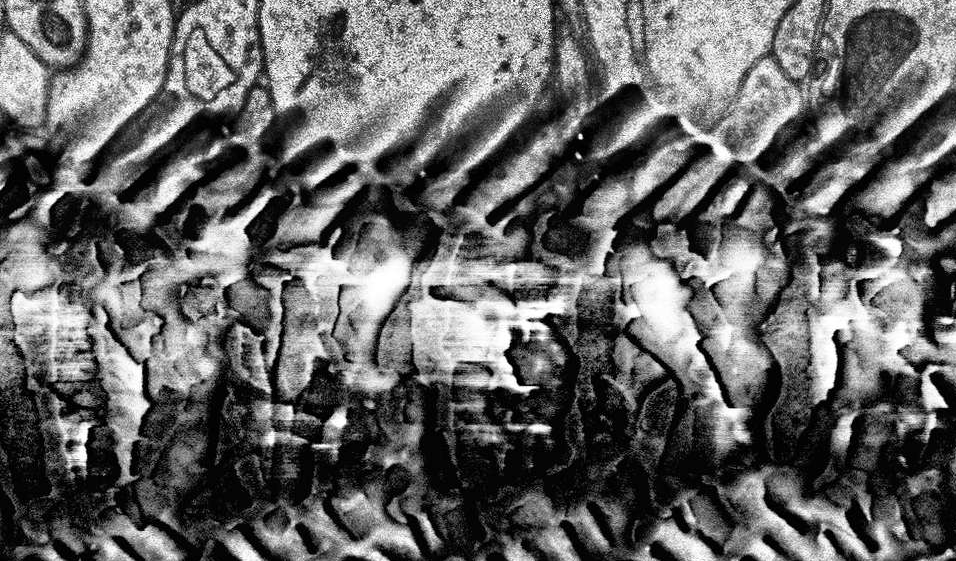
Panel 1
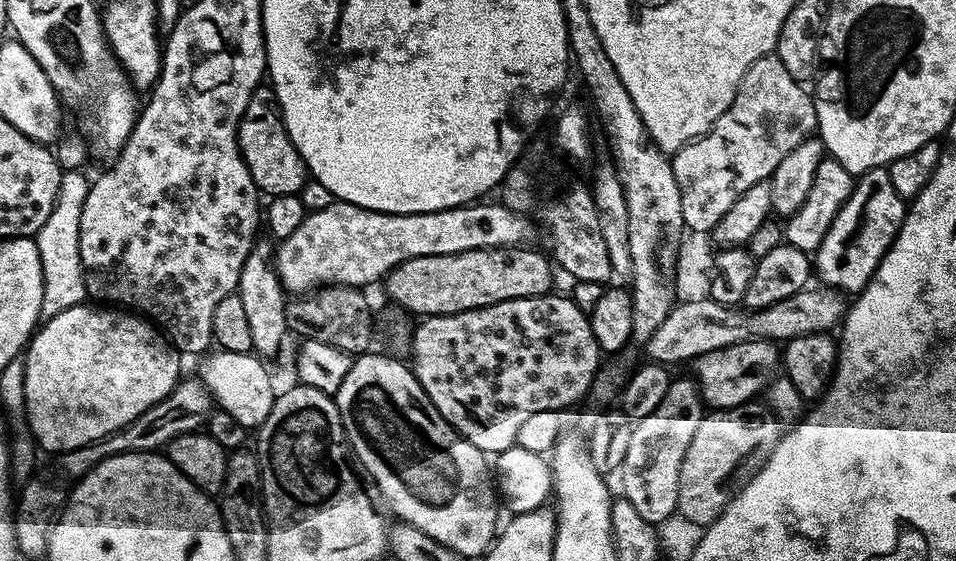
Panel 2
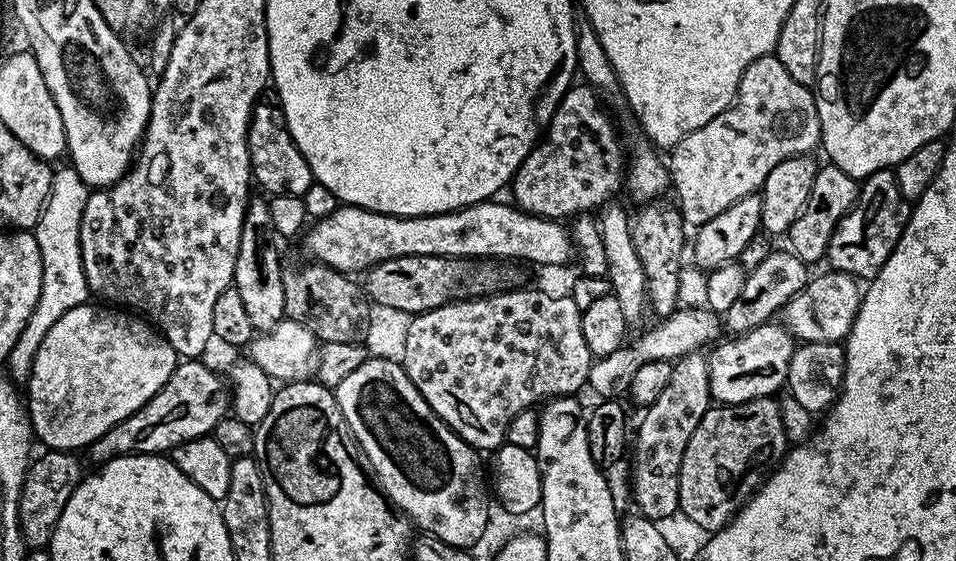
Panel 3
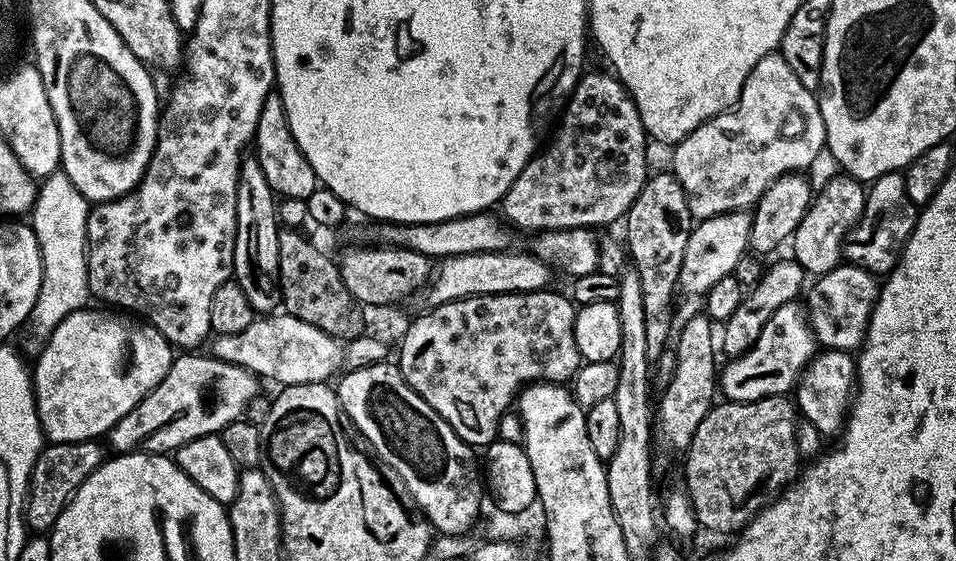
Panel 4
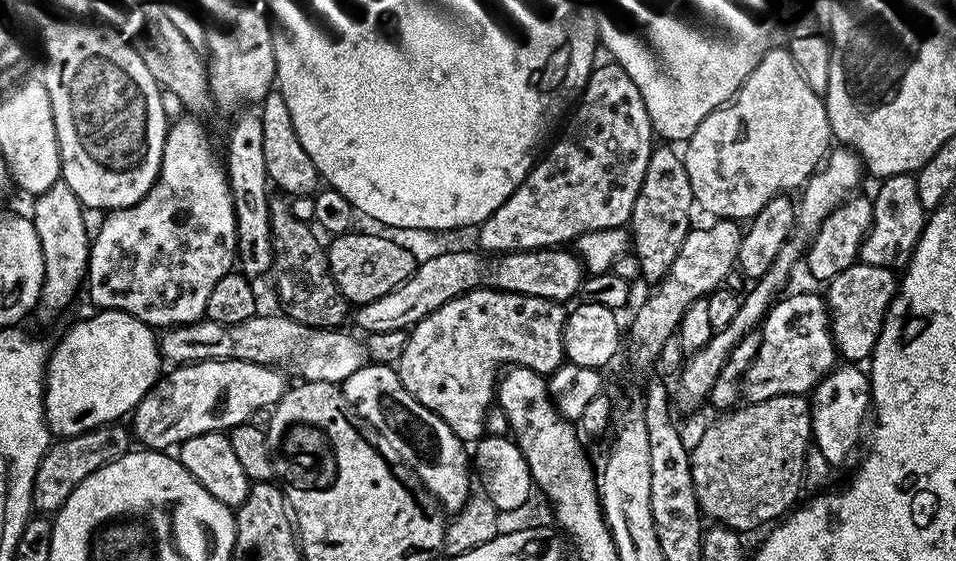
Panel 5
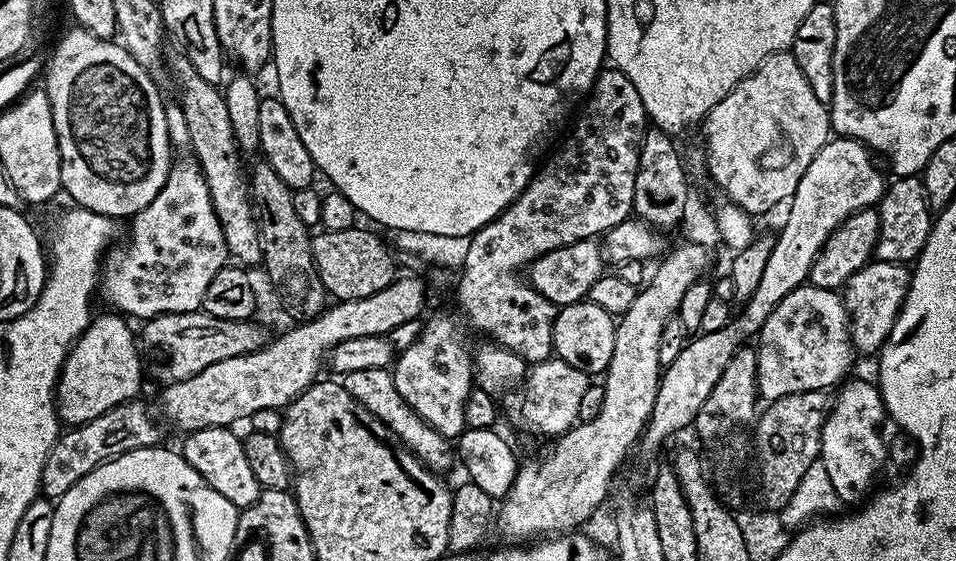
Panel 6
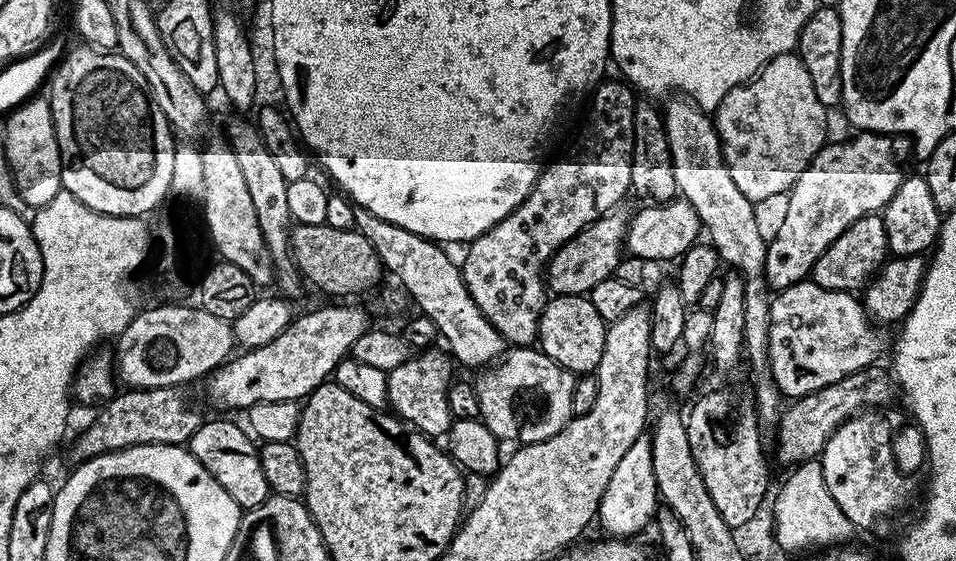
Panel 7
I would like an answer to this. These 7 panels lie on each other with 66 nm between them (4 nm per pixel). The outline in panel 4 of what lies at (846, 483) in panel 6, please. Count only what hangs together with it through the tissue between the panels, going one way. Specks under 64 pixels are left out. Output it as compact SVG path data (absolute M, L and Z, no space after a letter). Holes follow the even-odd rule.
M842 350L817 351L803 375L796 381L794 403L799 415L817 427L824 438L839 437L854 403L854 389L858 384L858 364L853 353Z

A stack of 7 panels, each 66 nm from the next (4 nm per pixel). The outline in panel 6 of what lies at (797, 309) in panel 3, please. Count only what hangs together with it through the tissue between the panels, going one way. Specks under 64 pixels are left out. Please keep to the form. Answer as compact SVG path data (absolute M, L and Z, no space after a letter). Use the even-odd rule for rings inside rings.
M871 259L858 274L850 274L844 283L842 299L848 312L848 327L852 333L852 347L857 353L879 353L888 341L890 330L900 313L902 302L908 293L912 274L908 264Z

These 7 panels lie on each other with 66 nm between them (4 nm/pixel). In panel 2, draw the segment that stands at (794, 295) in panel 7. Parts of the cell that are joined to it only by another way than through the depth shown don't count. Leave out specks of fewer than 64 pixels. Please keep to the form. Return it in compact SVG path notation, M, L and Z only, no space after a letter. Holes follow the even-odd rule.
M743 340L740 344L697 356L694 367L700 399L709 409L736 408L739 404L755 401L765 391L778 368L778 348L775 343L766 340Z

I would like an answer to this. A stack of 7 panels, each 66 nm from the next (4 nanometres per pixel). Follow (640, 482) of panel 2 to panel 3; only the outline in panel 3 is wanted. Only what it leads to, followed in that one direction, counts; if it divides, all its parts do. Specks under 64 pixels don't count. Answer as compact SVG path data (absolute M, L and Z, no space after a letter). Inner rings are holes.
M703 351L691 352L681 356L672 366L672 377L666 382L666 390L654 398L652 404L647 405L644 421L640 424L640 434L636 440L636 462L632 470L632 488L636 498L639 515L648 520L669 520L680 511L680 471L682 470L682 456L686 454L686 446L698 430L698 422L713 407L712 391L710 390L710 370L708 356Z

